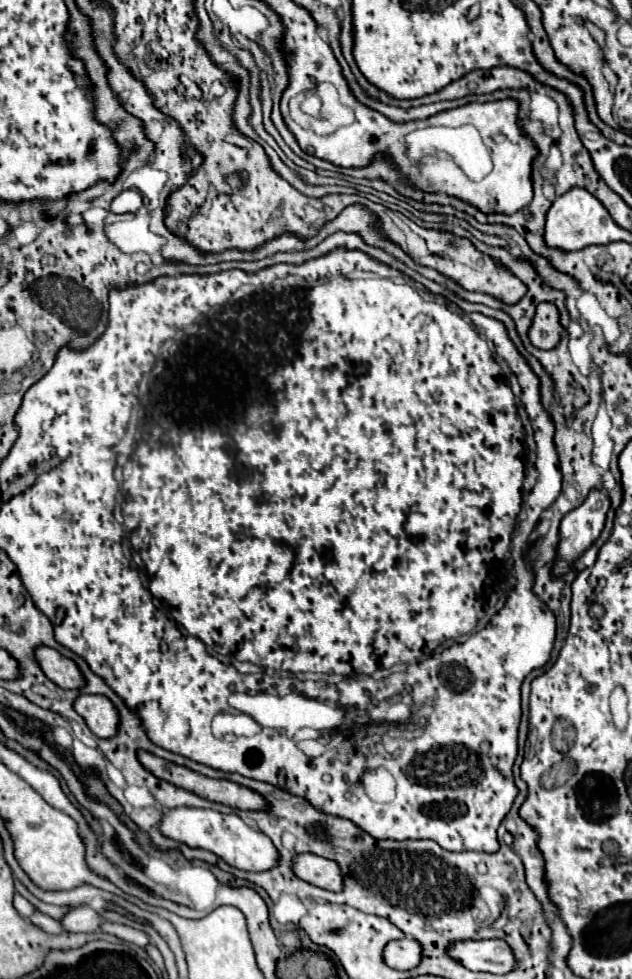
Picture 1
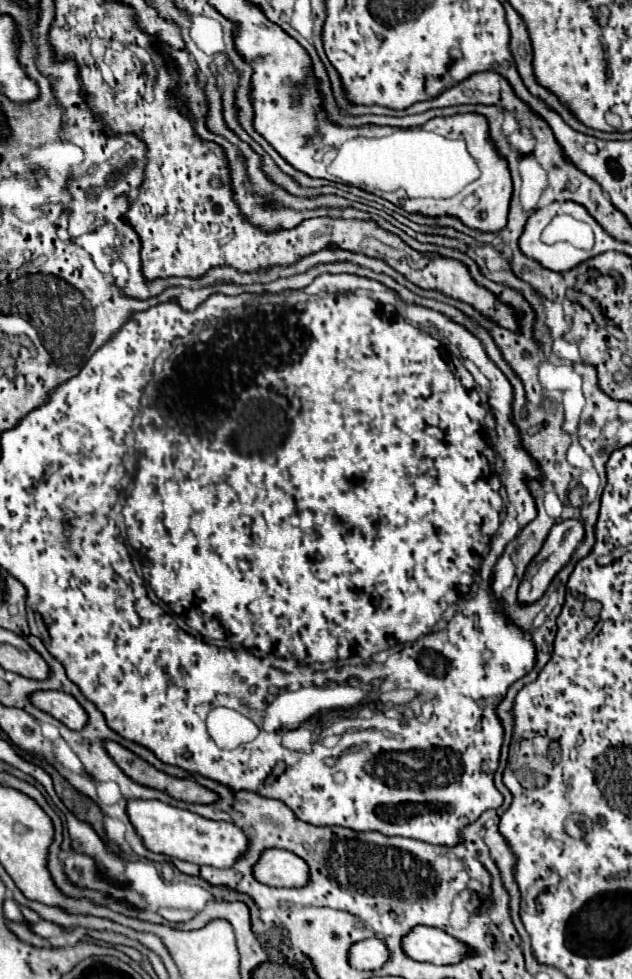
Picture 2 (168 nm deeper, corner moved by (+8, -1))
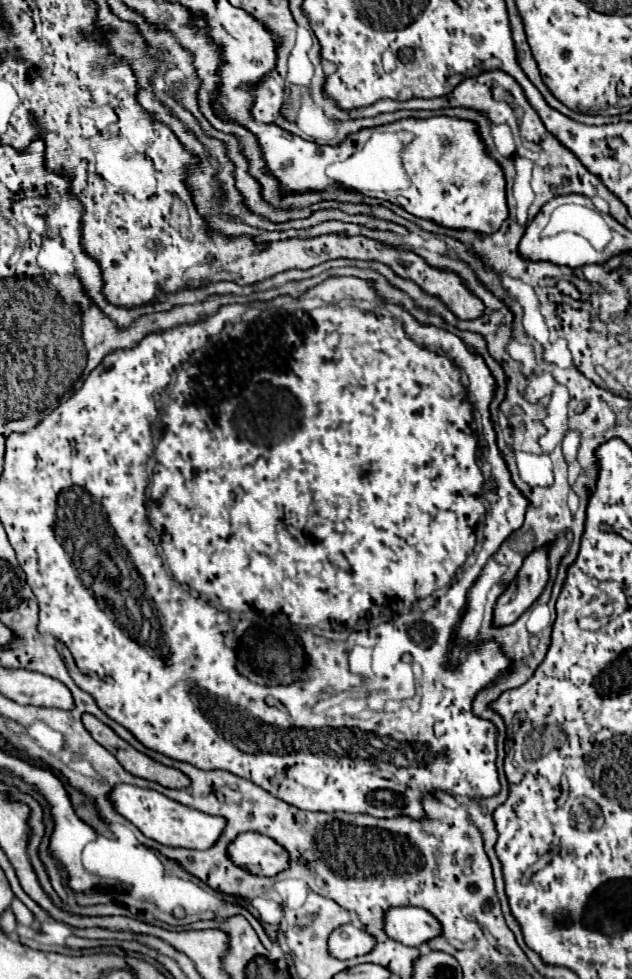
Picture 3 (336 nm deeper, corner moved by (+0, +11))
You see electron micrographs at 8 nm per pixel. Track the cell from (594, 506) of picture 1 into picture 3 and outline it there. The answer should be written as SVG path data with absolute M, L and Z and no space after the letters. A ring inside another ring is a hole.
M538 548L524 558L516 578L506 586L494 606L492 624L496 628L514 624L540 596L548 582L548 558L546 548Z

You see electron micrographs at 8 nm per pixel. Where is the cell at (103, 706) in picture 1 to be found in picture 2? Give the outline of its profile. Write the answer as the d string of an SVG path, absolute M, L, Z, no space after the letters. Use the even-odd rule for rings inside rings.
M56 690L36 692L32 696L32 704L64 722L70 730L82 730L88 726L88 714L84 712L84 708L80 708L78 700L72 694Z

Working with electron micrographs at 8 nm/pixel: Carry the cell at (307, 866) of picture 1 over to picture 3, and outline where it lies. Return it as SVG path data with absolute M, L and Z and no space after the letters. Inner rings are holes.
M244 832L228 846L228 858L256 876L276 876L288 868L288 852L268 836Z

